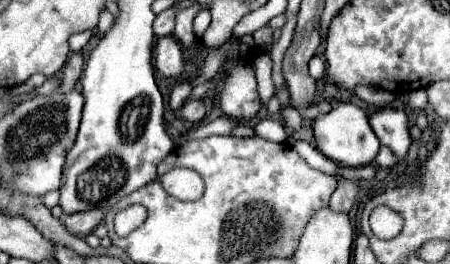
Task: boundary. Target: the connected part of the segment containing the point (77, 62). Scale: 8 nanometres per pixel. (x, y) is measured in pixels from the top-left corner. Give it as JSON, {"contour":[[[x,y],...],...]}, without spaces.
{"contour":[[[71,52],[69,60],[63,68],[63,78],[61,78],[61,88],[67,92],[71,88],[75,88],[79,76],[83,72],[83,54],[81,52]]]}

